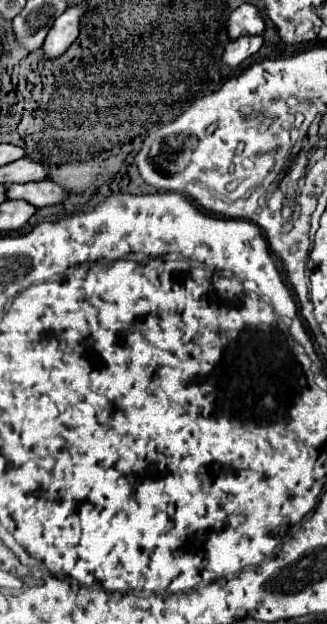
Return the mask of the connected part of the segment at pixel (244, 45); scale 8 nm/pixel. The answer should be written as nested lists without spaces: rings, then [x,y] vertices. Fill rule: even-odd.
[[[242,36],[234,42],[228,42],[228,46],[224,46],[222,62],[228,64],[230,68],[236,68],[248,56],[256,54],[260,50],[260,46],[262,46],[262,36]]]

